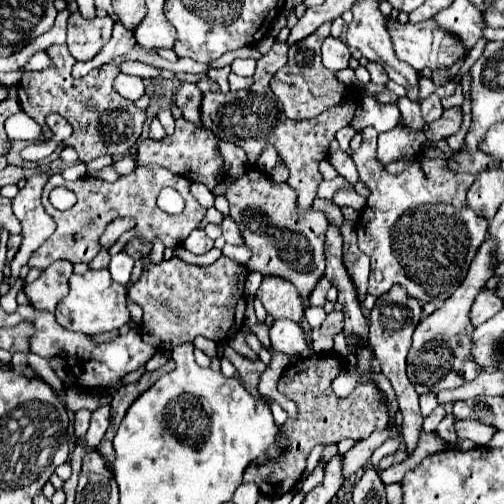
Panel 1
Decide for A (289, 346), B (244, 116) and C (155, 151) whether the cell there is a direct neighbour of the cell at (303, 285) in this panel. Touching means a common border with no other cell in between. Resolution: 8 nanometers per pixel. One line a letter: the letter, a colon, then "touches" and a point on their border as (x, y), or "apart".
A: apart
B: touches (297, 198)
C: touches (218, 181)

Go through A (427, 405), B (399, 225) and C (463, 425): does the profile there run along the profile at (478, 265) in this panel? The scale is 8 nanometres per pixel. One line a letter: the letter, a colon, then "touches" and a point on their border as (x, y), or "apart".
A: touches (428, 392)
B: touches (466, 273)
C: apart

